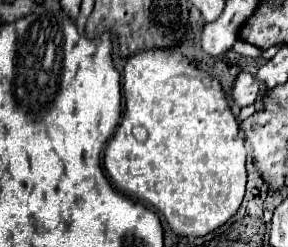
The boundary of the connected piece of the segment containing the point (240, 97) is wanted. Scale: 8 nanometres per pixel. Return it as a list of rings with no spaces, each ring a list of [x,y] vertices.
[[[240,73],[232,87],[232,99],[238,107],[252,105],[258,97],[258,81],[250,73]]]

